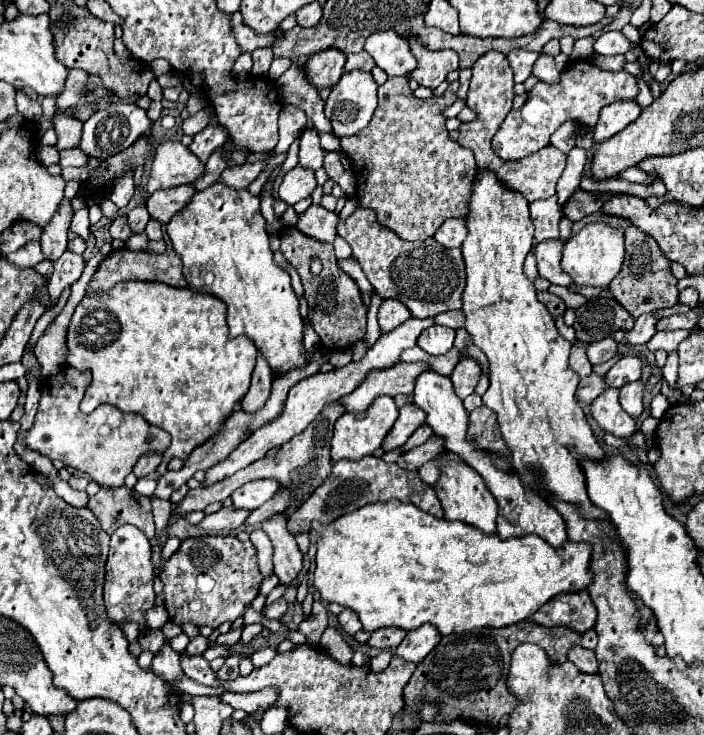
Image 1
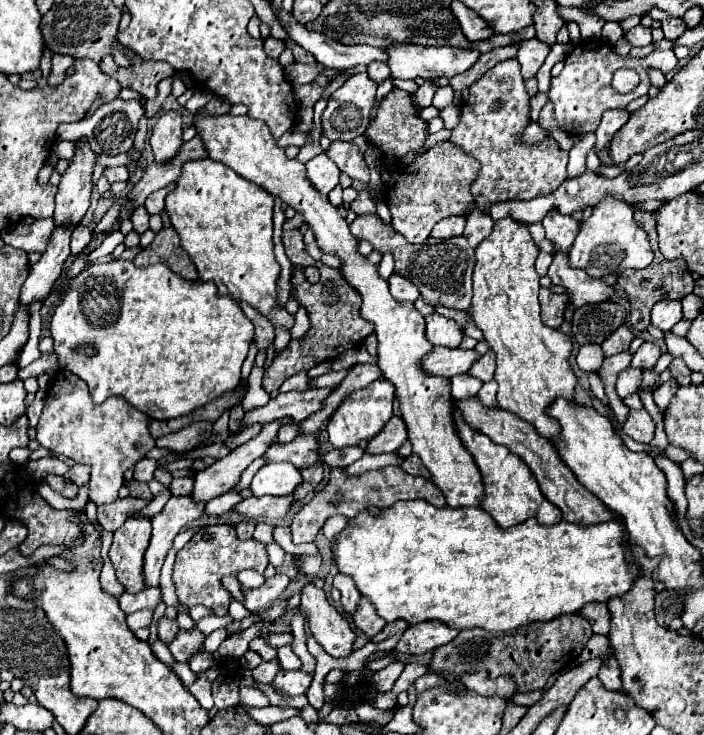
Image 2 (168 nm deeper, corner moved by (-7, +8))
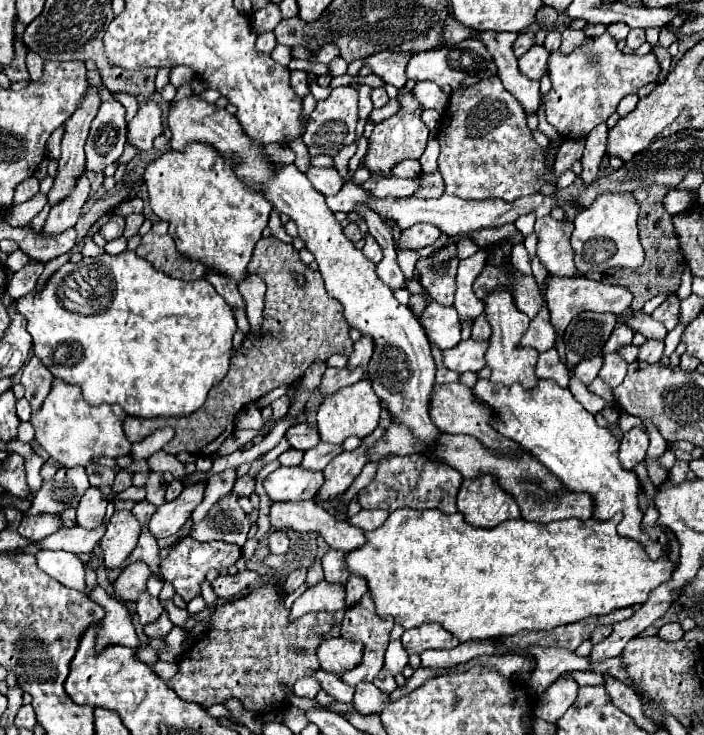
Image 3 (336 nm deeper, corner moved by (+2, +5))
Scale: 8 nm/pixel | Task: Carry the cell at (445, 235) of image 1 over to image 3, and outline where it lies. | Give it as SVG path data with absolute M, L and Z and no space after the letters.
M416 224L416 226L410 226L408 230L402 230L398 246L402 250L418 250L424 246L432 246L440 236L442 236L442 230L436 230L436 226Z

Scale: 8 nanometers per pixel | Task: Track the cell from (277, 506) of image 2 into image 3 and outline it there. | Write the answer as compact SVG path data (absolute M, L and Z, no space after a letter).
M314 500L302 502L272 502L270 504L270 524L276 530L298 530L298 532L320 532L330 548L350 552L360 548L364 532L350 526L346 520L336 520L328 510L324 510Z

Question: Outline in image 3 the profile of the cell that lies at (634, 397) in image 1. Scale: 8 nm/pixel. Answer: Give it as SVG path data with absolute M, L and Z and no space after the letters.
M606 354L604 356L604 366L600 370L600 378L610 386L610 388L616 388L620 386L620 382L624 380L626 376L626 368L628 364L624 362L624 358L620 354Z

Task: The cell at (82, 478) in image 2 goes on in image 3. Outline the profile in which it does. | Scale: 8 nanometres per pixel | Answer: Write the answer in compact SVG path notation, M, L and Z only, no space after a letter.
M82 466L76 468L60 468L52 480L42 482L42 488L32 500L32 508L28 510L28 516L32 514L60 514L68 506L78 504L84 490L88 488L88 476Z

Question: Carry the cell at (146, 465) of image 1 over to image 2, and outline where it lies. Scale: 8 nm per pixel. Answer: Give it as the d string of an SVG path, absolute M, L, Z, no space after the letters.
M141 459L137 465L135 465L135 473L133 473L133 477L137 479L137 481L145 481L145 483L149 483L151 479L153 479L153 471L157 469L157 461L153 461L153 459Z

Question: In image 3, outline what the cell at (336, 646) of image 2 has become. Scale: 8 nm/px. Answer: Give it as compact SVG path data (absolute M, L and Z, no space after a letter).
M326 636L318 650L318 660L320 660L320 668L334 672L334 674L344 674L346 670L352 670L354 666L358 666L362 662L362 644L360 642L348 642L344 638L332 638Z

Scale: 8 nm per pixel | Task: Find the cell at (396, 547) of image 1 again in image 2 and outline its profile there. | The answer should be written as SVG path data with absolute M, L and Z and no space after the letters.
M399 501L389 509L381 509L381 515L373 517L367 511L361 511L361 515L349 519L347 529L337 537L337 543L333 547L335 559L337 559L337 567L341 573L351 575L353 581L357 583L357 589L361 591L361 595L369 597L371 603L375 605L379 617L383 617L387 623L395 621L395 619L405 619L409 625L417 625L423 621L443 621L453 629L473 629L473 627L481 627L487 631L509 631L509 629L517 629L521 625L529 625L535 621L551 621L557 615L569 615L569 613L579 613L587 603L607 603L611 597L615 595L625 595L635 579L639 575L651 575L659 561L657 559L649 559L645 555L645 551L637 545L631 545L631 561L627 563L625 559L625 527L621 521L617 519L609 519L605 523L597 523L597 525L575 525L569 521L559 521L557 525L539 525L535 519L527 519L521 525L513 525L511 529L501 529L497 527L497 523L493 523L493 517L485 511L481 511L479 507L433 507L425 501Z

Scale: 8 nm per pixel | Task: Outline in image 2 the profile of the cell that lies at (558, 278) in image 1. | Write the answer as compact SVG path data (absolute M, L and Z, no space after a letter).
M555 255L547 275L549 275L551 283L567 289L567 295L569 295L567 309L571 307L573 311L577 311L579 307L589 305L589 303L609 301L615 295L615 289L605 285L601 279L589 277L583 269L573 269L569 265L567 255Z

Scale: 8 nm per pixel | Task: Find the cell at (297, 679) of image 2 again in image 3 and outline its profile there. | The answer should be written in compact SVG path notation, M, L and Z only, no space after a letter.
M312 676L300 678L300 682L296 682L296 686L292 686L294 696L304 696L304 698L314 698L318 690L320 690L320 684L318 684L318 680L312 678Z

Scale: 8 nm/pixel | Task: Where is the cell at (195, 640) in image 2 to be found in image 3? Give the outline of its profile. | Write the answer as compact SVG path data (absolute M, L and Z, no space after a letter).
M164 612L164 614L160 616L160 620L156 620L154 624L144 626L144 634L146 634L148 638L160 638L160 640L164 640L172 628L174 628L174 624L170 622L168 614Z

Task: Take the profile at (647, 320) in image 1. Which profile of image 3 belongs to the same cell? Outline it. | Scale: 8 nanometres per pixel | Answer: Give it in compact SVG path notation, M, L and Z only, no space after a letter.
M672 294L652 312L652 318L662 322L666 326L666 330L672 330L678 324L678 310L680 310L680 300L678 300L678 296Z

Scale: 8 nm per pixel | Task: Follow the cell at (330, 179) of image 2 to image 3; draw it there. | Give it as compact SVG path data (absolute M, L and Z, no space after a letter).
M310 166L308 170L306 170L306 176L308 176L308 180L312 182L312 186L320 192L320 194L324 194L324 196L332 196L332 194L336 194L340 188L342 188L342 178L338 176L338 172L334 170L334 168L316 168L316 166Z

